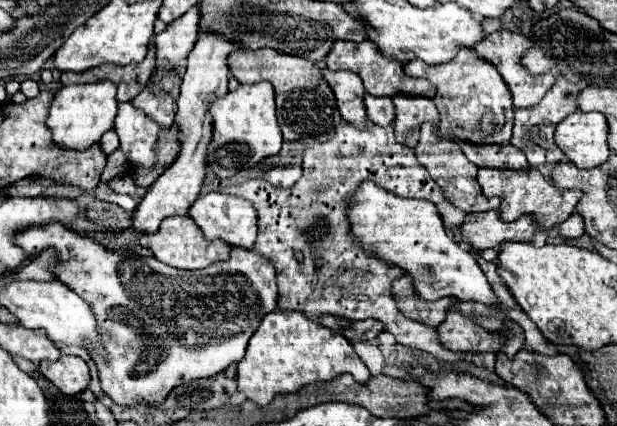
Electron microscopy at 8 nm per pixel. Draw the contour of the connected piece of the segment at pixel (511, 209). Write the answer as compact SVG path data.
M478 169L478 183L482 187L482 193L486 197L500 197L502 193L502 205L498 209L500 217L504 221L516 221L522 215L532 215L534 221L544 227L552 229L556 225L548 223L562 223L566 221L572 213L576 203L580 201L582 191L568 191L568 189L558 189L554 187L548 179L540 175L538 169L528 169L528 171L510 171L510 169Z

